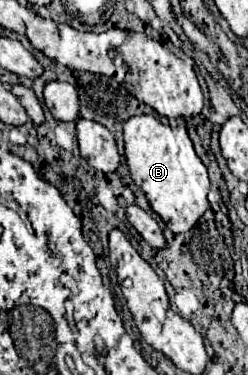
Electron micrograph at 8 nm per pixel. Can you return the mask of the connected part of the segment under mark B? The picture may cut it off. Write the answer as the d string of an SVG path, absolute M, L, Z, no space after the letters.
M133 116L125 122L125 158L133 182L145 192L149 206L161 216L173 234L189 232L209 208L207 168L195 154L189 134L183 126L171 128L153 116Z

